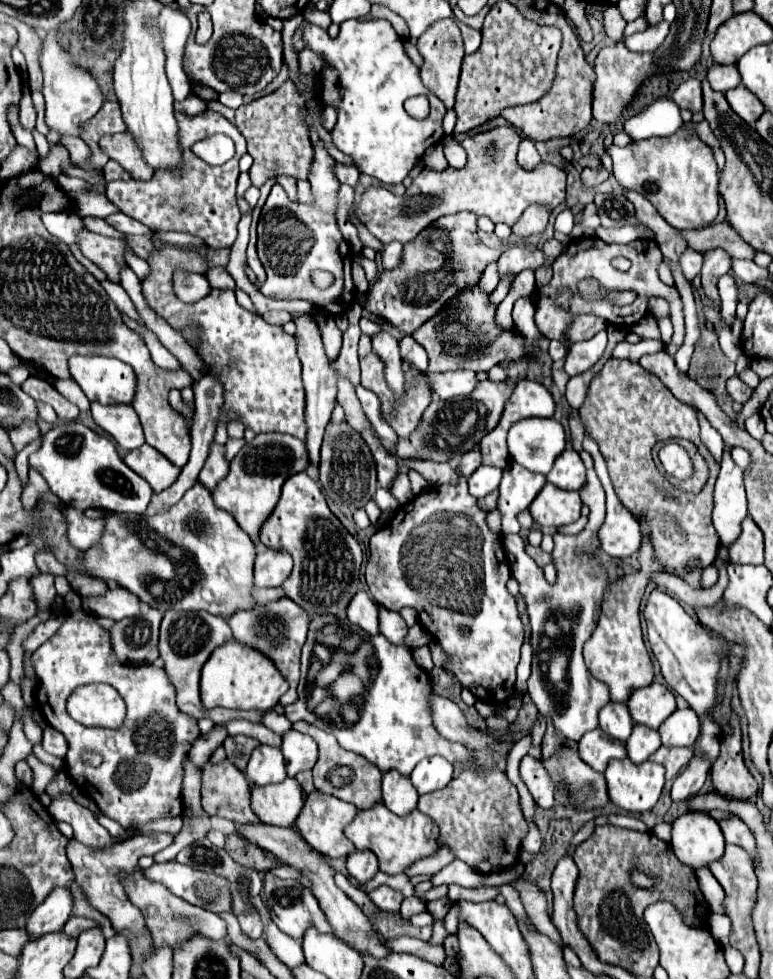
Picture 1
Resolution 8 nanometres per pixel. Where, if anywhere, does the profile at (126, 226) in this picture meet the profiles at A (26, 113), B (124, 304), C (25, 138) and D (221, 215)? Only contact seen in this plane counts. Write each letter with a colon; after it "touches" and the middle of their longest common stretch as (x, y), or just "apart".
A: apart
B: apart
C: apart
D: touches (138, 220)

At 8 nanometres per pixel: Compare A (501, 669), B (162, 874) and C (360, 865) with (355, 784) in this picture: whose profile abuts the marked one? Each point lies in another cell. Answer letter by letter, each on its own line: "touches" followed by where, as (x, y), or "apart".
A: apart
B: apart
C: apart

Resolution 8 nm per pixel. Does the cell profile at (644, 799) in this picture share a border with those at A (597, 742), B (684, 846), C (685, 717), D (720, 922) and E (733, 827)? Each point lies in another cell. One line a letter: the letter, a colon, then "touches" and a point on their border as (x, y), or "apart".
A: touches (611, 760)
B: apart
C: apart
D: apart
E: apart

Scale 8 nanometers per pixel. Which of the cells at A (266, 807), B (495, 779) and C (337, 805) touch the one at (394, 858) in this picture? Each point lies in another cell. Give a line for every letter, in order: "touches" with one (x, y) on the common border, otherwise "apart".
A: apart
B: touches (435, 823)
C: touches (345, 834)

